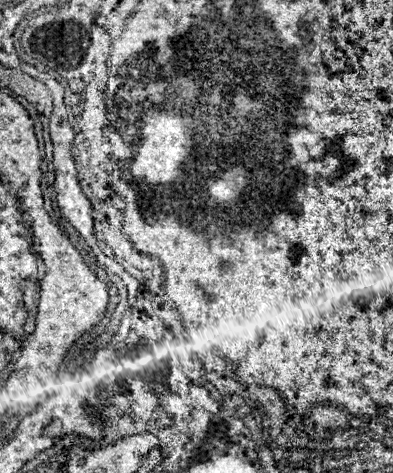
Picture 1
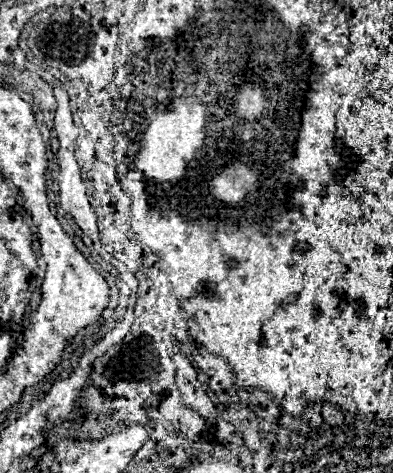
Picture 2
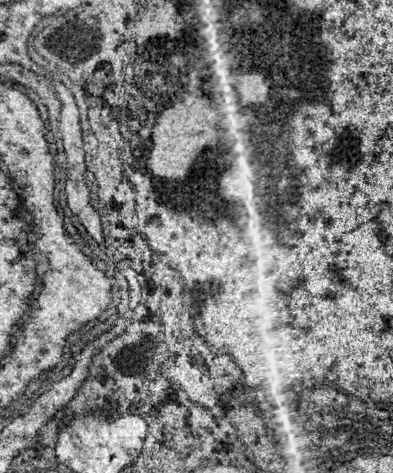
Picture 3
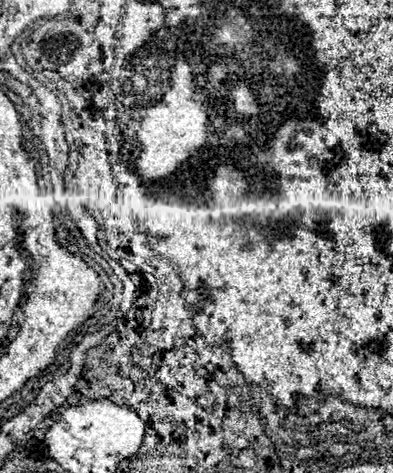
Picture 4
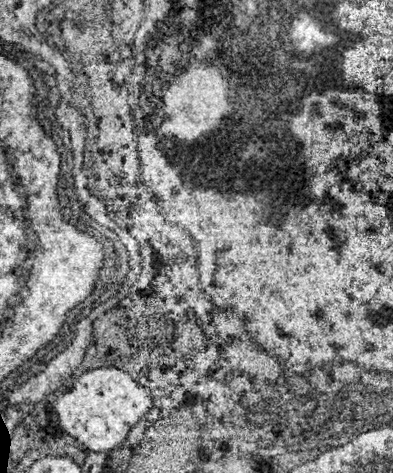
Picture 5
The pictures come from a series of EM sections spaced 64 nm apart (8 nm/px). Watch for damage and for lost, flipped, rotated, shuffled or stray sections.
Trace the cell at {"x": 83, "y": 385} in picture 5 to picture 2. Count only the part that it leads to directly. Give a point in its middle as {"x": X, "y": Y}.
{"x": 92, "y": 466}

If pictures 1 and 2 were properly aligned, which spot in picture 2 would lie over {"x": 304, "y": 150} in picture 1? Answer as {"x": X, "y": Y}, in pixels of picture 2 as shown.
{"x": 310, "y": 147}

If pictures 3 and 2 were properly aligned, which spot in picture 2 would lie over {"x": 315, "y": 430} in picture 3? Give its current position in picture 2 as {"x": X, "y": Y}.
{"x": 312, "y": 443}

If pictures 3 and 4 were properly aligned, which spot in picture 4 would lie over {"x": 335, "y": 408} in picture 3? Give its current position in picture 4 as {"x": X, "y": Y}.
{"x": 337, "y": 421}

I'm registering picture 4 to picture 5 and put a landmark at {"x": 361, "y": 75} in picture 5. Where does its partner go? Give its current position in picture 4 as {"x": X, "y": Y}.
{"x": 339, "y": 107}

